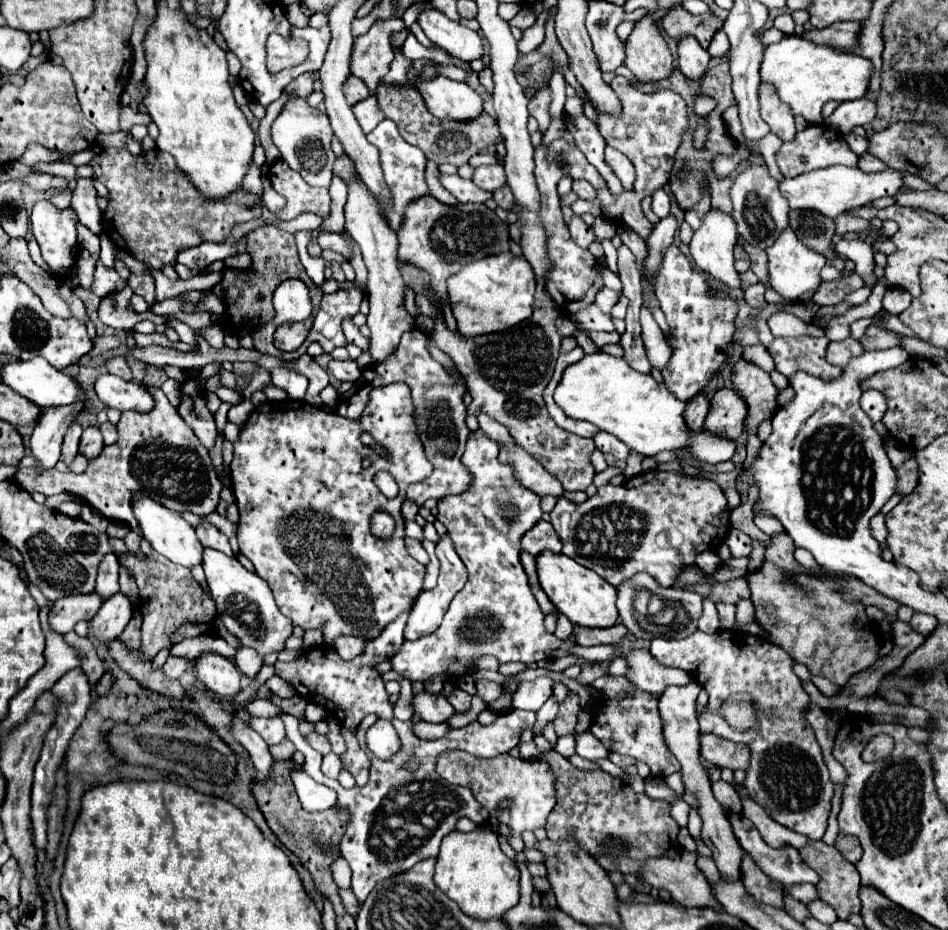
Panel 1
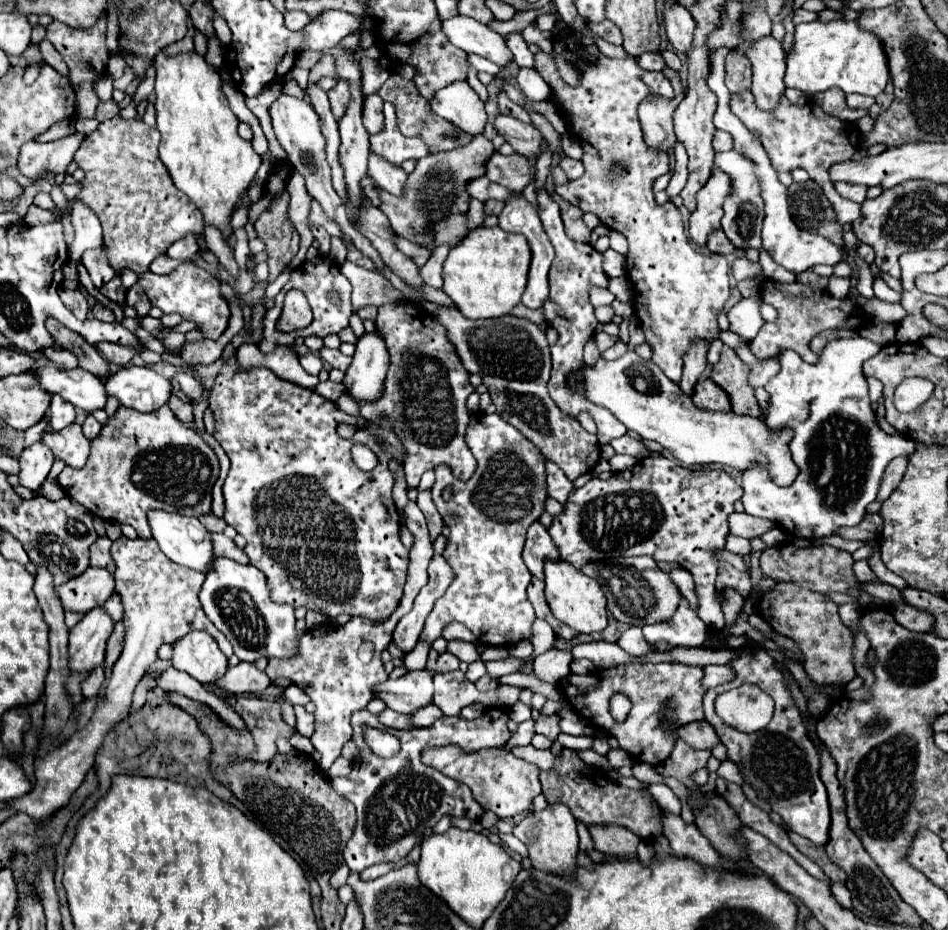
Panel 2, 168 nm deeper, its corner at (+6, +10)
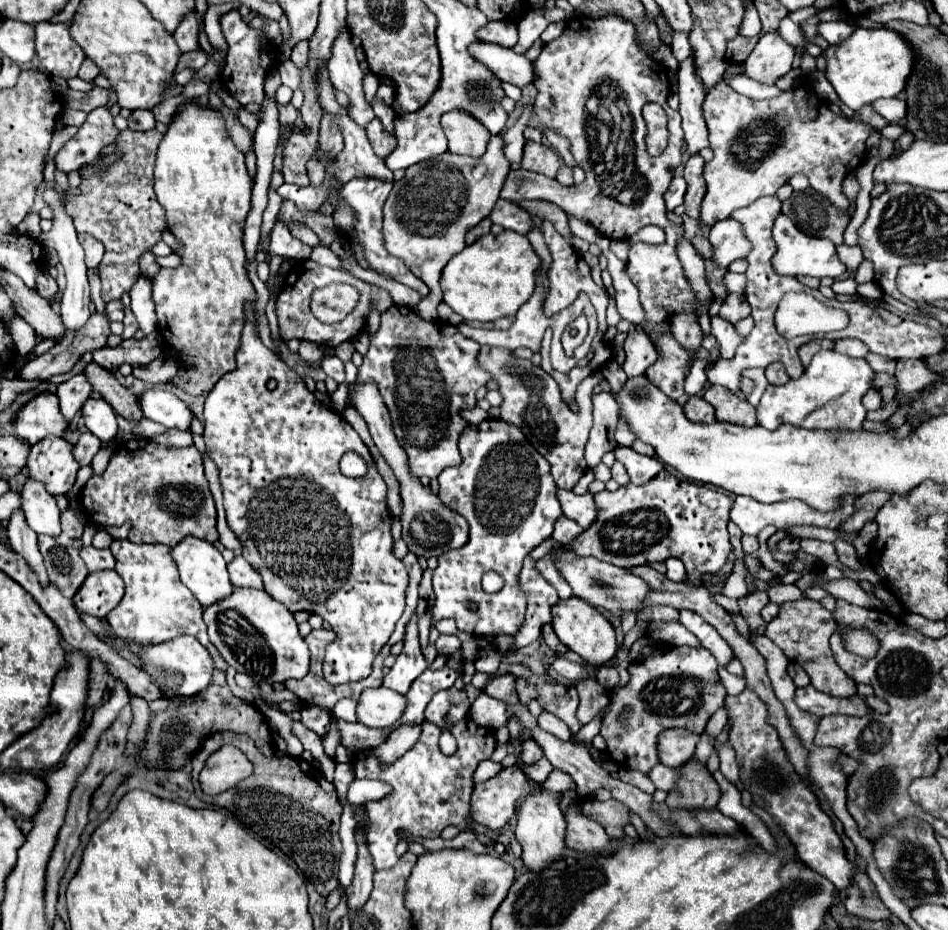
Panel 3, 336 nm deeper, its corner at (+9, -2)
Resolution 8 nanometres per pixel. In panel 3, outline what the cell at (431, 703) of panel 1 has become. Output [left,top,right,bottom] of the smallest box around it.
[357,687,405,729]

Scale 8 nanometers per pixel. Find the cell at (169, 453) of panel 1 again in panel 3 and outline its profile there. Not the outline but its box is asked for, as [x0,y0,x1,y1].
[81,439,219,547]

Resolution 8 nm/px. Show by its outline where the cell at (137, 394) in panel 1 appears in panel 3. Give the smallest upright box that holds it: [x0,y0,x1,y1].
[139,389,193,431]

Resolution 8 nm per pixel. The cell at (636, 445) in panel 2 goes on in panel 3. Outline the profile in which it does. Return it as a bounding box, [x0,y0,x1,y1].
[615,447,665,485]

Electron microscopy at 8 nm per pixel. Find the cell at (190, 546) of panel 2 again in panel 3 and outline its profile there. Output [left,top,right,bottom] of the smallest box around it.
[171,537,233,607]

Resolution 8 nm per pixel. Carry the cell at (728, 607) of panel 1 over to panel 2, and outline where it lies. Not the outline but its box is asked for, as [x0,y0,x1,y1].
[548,457,742,629]

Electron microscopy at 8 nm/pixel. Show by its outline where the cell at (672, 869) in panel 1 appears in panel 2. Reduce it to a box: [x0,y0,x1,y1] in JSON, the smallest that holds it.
[590,825,640,859]

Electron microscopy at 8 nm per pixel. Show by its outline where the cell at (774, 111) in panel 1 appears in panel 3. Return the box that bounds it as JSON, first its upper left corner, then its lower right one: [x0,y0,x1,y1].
[745,29,795,85]

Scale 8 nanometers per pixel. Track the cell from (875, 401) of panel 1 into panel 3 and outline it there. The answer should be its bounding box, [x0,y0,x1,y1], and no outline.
[863,389,881,409]

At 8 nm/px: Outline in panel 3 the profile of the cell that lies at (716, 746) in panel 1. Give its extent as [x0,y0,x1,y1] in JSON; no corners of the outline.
[659,729,699,767]

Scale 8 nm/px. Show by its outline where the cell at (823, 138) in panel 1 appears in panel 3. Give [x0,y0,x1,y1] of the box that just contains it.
[701,77,873,225]

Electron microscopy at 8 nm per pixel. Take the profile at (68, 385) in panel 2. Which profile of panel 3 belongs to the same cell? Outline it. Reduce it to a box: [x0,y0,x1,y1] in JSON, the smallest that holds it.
[83,397,117,443]

